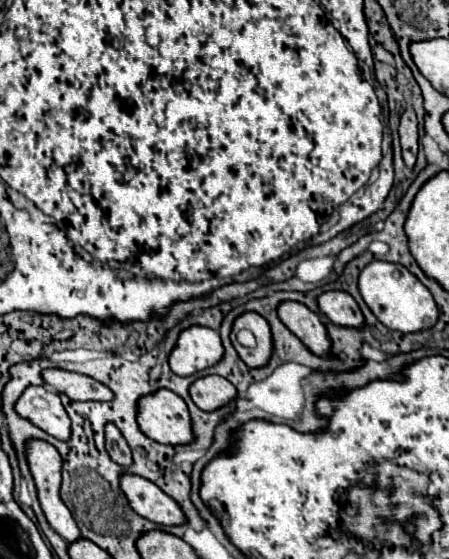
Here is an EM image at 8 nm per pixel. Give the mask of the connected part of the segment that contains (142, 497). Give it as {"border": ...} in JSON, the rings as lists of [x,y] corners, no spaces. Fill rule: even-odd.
{"border":[[[122,473],[120,475],[120,489],[126,495],[130,507],[140,517],[146,517],[158,525],[184,523],[182,509],[174,503],[172,497],[168,497],[164,491],[160,491],[152,481],[144,479],[140,475]]]}

